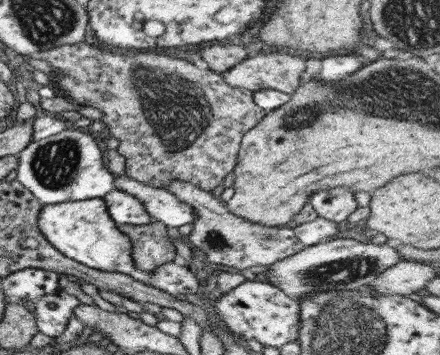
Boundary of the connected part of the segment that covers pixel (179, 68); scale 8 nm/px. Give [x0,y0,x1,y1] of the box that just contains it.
[31,40,267,192]

